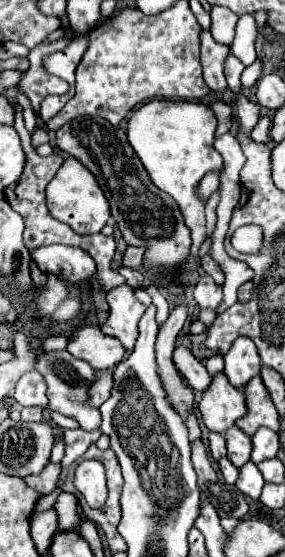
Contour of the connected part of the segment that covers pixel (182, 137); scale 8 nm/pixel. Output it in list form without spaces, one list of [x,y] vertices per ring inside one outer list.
[[[151,100],[137,108],[127,122],[127,138],[139,160],[143,162],[149,178],[159,190],[165,190],[177,204],[191,230],[191,254],[197,256],[201,244],[207,238],[205,232],[205,202],[195,194],[197,182],[205,172],[223,166],[223,158],[213,148],[215,140],[215,114],[203,102],[191,100]]]

